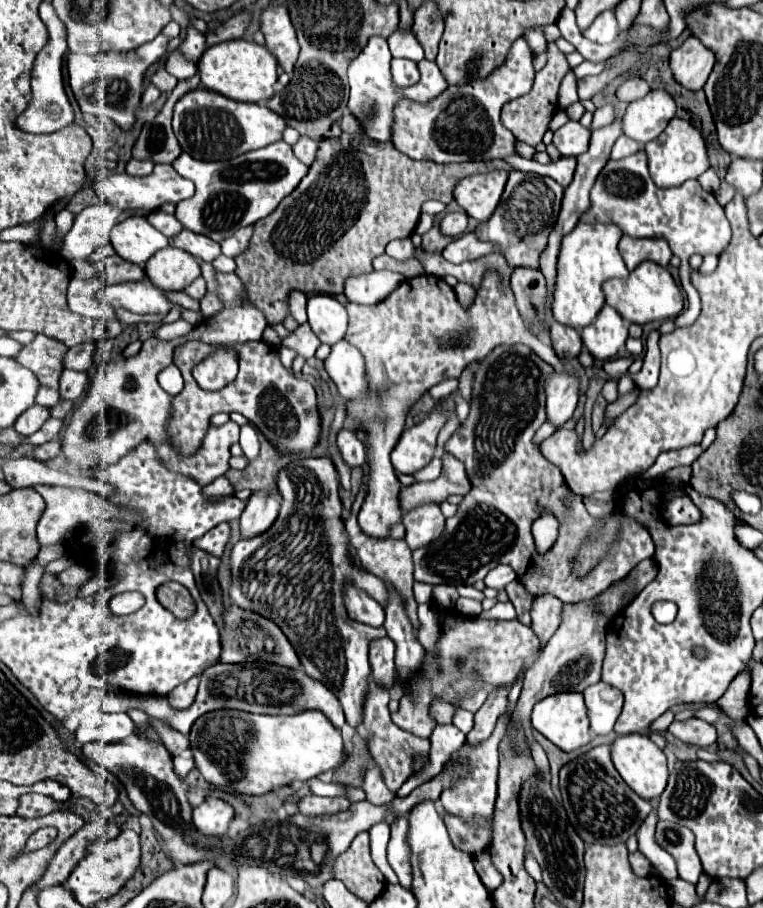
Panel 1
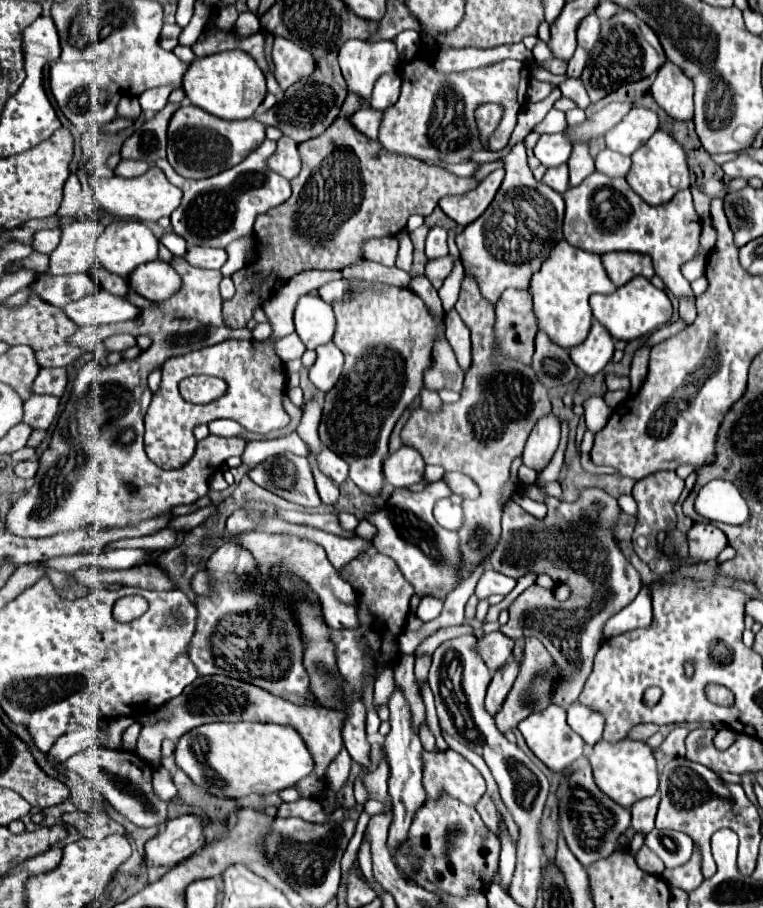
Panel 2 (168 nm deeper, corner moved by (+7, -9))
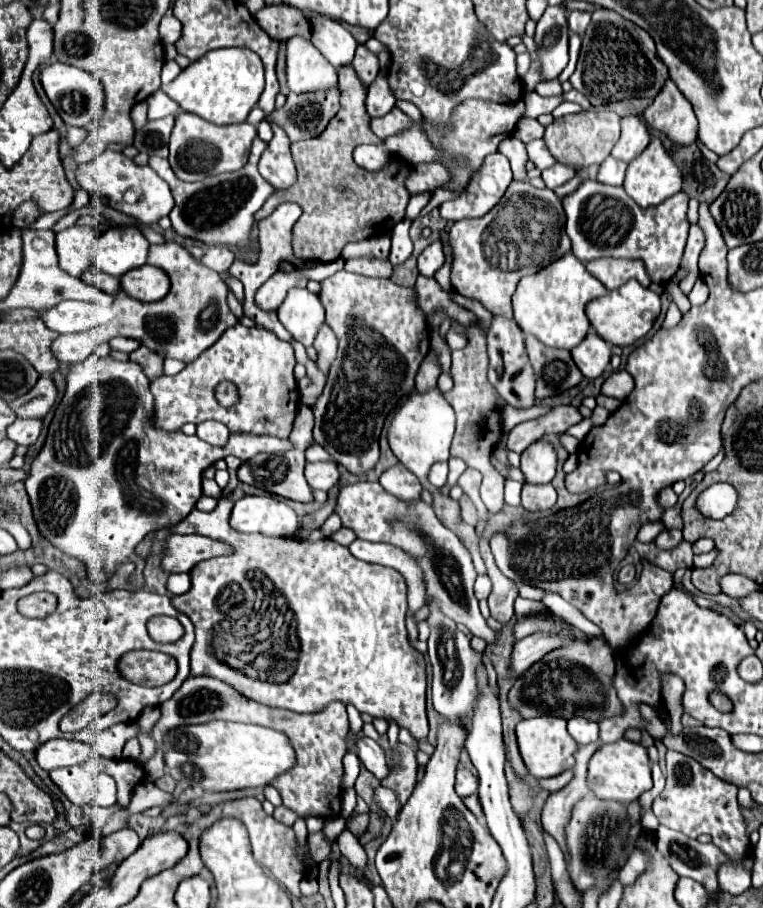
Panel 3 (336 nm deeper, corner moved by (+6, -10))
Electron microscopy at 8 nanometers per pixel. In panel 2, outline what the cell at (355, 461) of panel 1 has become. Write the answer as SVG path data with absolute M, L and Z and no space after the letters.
M326 446L318 454L318 464L320 464L320 470L326 476L330 476L336 484L342 484L348 478L348 464Z

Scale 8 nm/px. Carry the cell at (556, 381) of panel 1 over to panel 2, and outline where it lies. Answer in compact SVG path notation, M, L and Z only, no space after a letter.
M550 412L542 416L536 422L534 430L530 432L524 454L522 454L524 464L540 472L552 460L558 448L558 440L560 440L560 420L554 412Z

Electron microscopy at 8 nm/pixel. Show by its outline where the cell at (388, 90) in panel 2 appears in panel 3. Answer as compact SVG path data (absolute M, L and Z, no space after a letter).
M379 73L377 79L369 85L365 107L373 119L387 115L395 107L395 95L393 95L393 91L389 91L389 83L385 79L385 73Z

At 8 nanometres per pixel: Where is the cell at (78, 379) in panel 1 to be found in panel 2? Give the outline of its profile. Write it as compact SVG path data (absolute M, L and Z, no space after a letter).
M34 394L24 402L24 422L32 428L48 428L60 408L60 398L52 394Z

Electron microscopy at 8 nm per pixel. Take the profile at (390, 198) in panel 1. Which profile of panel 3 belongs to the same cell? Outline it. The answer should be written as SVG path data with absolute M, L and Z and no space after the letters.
M343 65L337 73L341 89L339 113L329 121L329 127L317 139L297 141L291 145L299 181L285 191L275 191L255 217L263 219L271 215L281 203L297 203L303 213L293 227L293 251L297 257L321 263L339 259L343 247L351 241L369 239L395 227L405 217L405 207L411 197L405 189L405 179L409 175L407 163L391 159L383 171L371 173L353 161L353 149L357 145L383 141L379 141L369 127L371 117L365 111L367 87L357 77L353 65Z

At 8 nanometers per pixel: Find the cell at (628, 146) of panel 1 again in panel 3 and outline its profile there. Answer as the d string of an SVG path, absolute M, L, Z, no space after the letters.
M605 159L605 163L601 163L599 167L599 173L597 173L597 181L599 183L605 183L605 185L623 185L623 179L625 179L625 169L627 165L621 163L619 159Z

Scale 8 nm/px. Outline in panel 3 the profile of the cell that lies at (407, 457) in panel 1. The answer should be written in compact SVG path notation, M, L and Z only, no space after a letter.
M397 463L397 465L391 467L391 469L387 469L387 471L381 475L379 483L381 483L381 487L383 487L387 493L395 495L397 499L401 499L401 501L405 501L405 503L415 503L415 501L421 499L423 487L421 487L419 479L417 479L409 469L401 467L401 463Z

